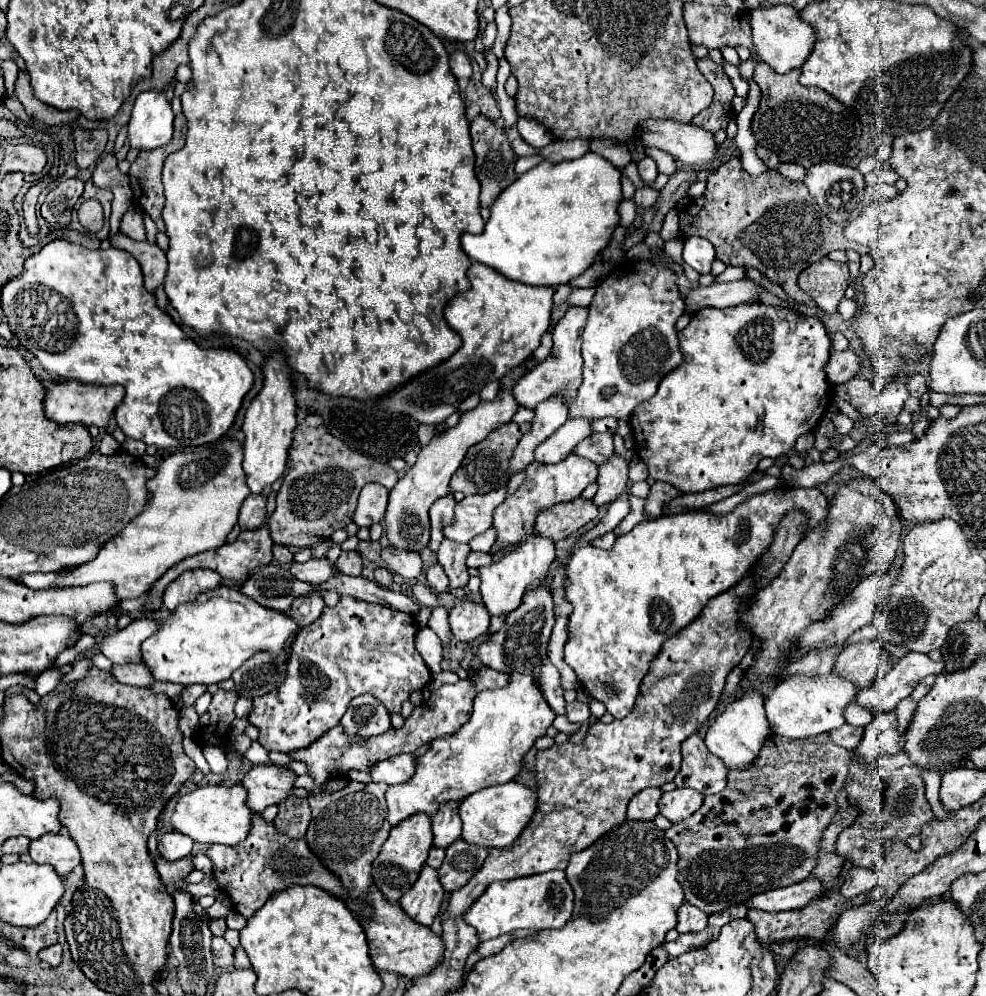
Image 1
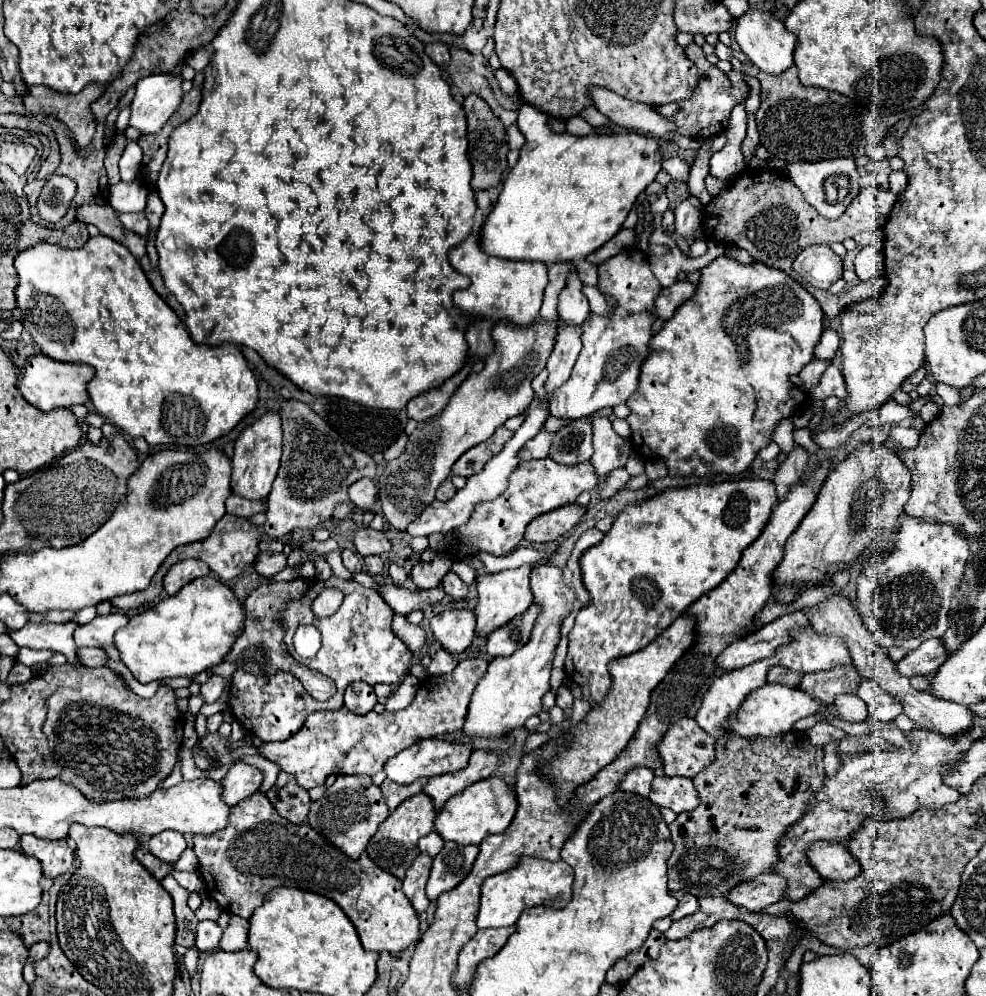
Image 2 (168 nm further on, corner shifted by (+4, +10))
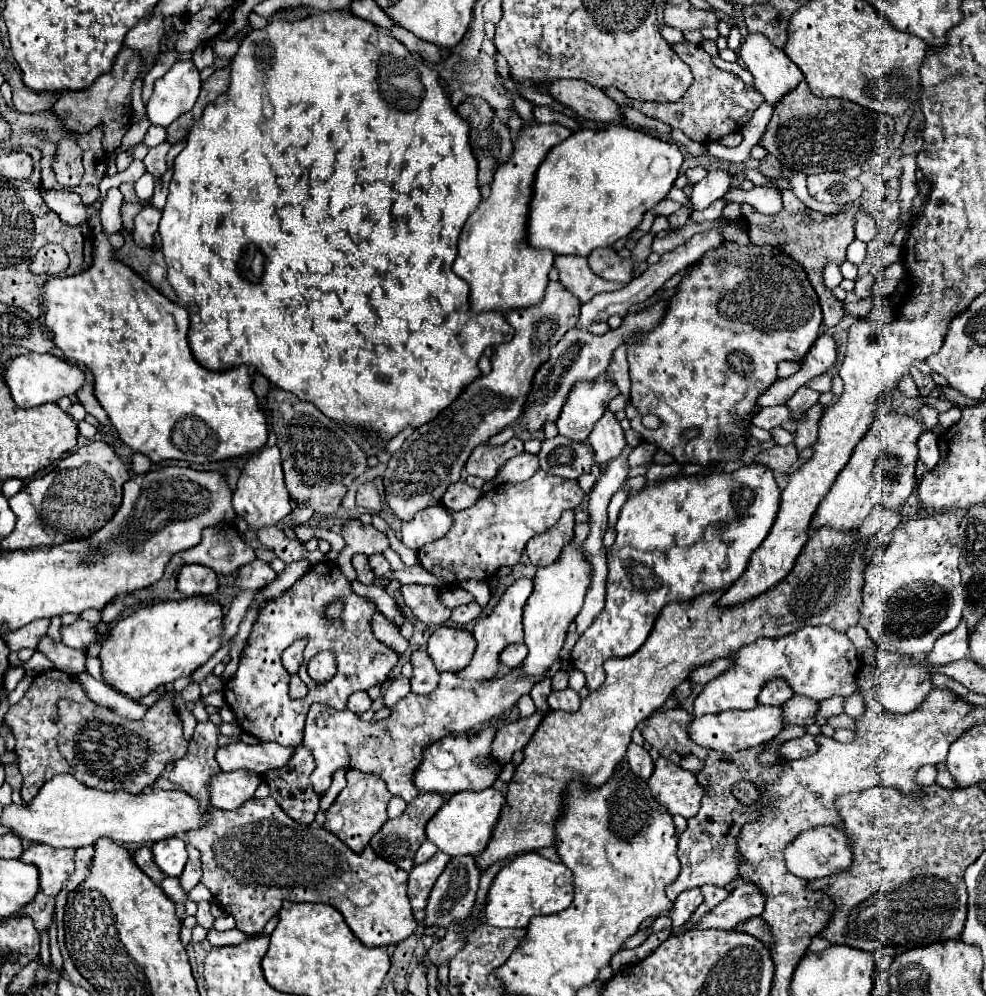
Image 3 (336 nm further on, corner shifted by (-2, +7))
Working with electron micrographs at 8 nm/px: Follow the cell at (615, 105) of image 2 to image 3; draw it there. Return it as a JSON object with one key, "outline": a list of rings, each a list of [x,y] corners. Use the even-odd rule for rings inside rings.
{"outline":[[[559,79],[549,85],[549,93],[563,105],[571,107],[585,119],[593,121],[623,121],[623,109],[607,97],[599,87],[583,79]]]}

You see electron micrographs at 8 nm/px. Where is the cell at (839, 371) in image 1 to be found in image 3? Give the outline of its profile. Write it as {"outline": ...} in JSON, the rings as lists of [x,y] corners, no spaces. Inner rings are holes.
{"outline":[[[803,385],[803,387],[787,401],[787,407],[789,407],[789,409],[793,411],[793,415],[797,417],[797,413],[813,407],[817,401],[819,401],[819,391],[809,389],[807,385]]]}

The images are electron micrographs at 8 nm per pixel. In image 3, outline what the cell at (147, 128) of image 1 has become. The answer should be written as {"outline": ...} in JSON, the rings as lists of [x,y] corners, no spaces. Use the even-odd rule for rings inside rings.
{"outline":[[[177,61],[161,79],[155,81],[153,95],[147,103],[149,123],[169,127],[179,115],[191,111],[199,89],[201,79],[193,61]]]}

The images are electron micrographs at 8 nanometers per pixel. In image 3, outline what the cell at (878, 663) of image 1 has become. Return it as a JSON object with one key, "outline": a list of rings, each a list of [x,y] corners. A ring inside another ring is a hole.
{"outline":[[[793,695],[785,705],[785,719],[793,725],[811,725],[815,721],[815,715],[819,711],[819,701],[805,697],[805,695]]]}

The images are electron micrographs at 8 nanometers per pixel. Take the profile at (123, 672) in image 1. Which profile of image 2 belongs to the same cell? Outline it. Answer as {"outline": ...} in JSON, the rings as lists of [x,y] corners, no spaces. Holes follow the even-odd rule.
{"outline":[[[77,648],[77,660],[87,668],[99,668],[105,664],[107,656],[101,648]]]}

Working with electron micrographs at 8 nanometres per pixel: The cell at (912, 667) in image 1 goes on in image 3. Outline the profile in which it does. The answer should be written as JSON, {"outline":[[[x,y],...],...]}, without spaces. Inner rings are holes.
{"outline":[[[965,621],[957,625],[957,629],[941,635],[937,643],[933,645],[931,653],[927,655],[927,661],[931,665],[947,665],[957,659],[965,659],[969,655],[969,629]]]}

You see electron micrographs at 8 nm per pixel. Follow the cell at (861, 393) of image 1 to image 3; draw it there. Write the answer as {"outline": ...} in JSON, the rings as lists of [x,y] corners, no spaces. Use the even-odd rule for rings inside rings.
{"outline":[[[829,373],[819,375],[817,379],[811,379],[811,381],[809,381],[809,387],[813,387],[815,391],[821,391],[821,393],[831,391],[831,385],[833,385],[833,377],[831,377]]]}

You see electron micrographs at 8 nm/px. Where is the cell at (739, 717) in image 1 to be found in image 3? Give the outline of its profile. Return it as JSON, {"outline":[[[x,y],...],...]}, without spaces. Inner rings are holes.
{"outline":[[[803,627],[785,637],[757,639],[755,643],[735,651],[731,657],[735,659],[735,665],[723,675],[709,681],[695,699],[695,717],[757,705],[761,687],[775,677],[787,679],[795,693],[807,695],[817,701],[829,699],[833,695],[849,697],[857,689],[857,651],[845,633],[839,633],[831,627]]]}

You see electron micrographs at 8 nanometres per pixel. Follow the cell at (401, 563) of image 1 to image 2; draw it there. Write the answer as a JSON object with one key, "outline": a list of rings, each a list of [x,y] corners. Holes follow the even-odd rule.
{"outline":[[[361,526],[359,530],[355,530],[353,544],[361,556],[369,556],[369,554],[385,556],[391,550],[391,542],[387,540],[387,536],[369,526]]]}

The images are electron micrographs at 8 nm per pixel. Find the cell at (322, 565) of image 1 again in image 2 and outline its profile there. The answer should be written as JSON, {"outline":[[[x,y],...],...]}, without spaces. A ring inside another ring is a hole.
{"outline":[[[261,552],[261,554],[257,556],[257,560],[255,560],[255,572],[257,572],[259,576],[265,576],[265,578],[281,572],[285,566],[287,566],[285,554]]]}

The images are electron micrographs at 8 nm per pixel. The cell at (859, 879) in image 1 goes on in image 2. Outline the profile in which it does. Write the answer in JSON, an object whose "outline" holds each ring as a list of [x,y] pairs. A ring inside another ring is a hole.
{"outline":[[[817,840],[809,844],[805,856],[811,868],[825,880],[851,880],[861,872],[859,862],[839,842]]]}

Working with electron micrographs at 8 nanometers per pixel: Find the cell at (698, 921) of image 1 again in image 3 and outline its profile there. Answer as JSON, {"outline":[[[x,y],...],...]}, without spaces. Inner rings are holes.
{"outline":[[[689,889],[689,891],[683,891],[677,899],[675,899],[675,905],[673,909],[669,911],[669,917],[673,919],[673,927],[681,927],[689,915],[703,903],[703,895],[699,889]]]}

